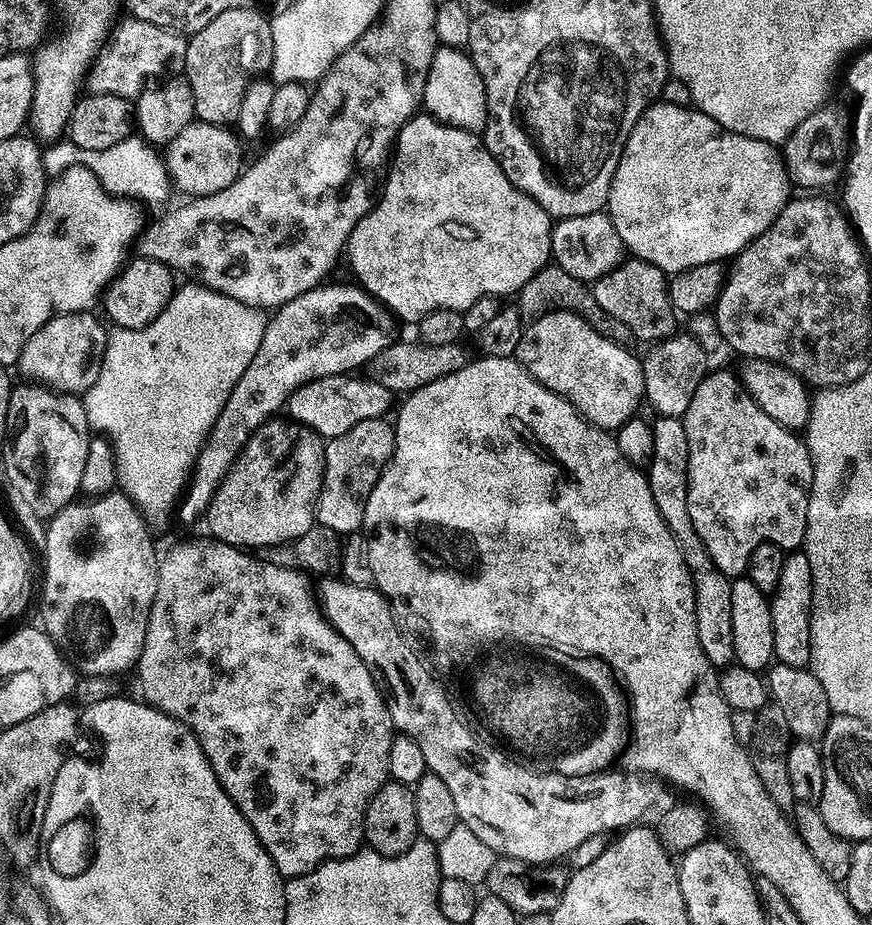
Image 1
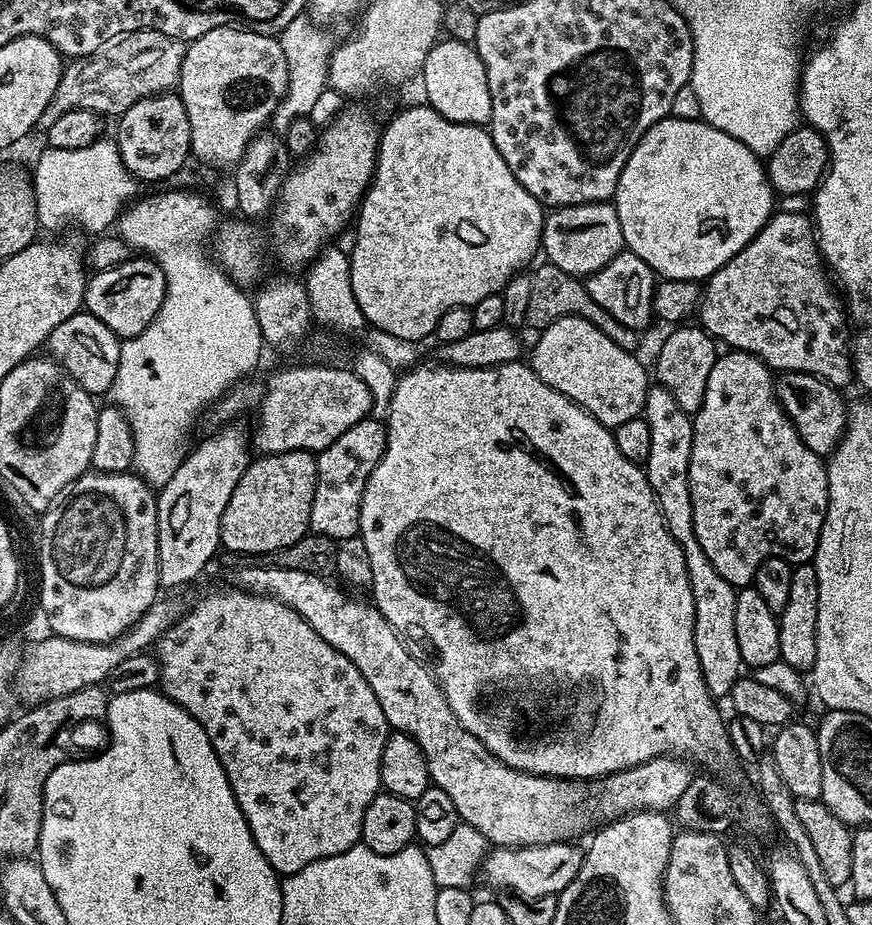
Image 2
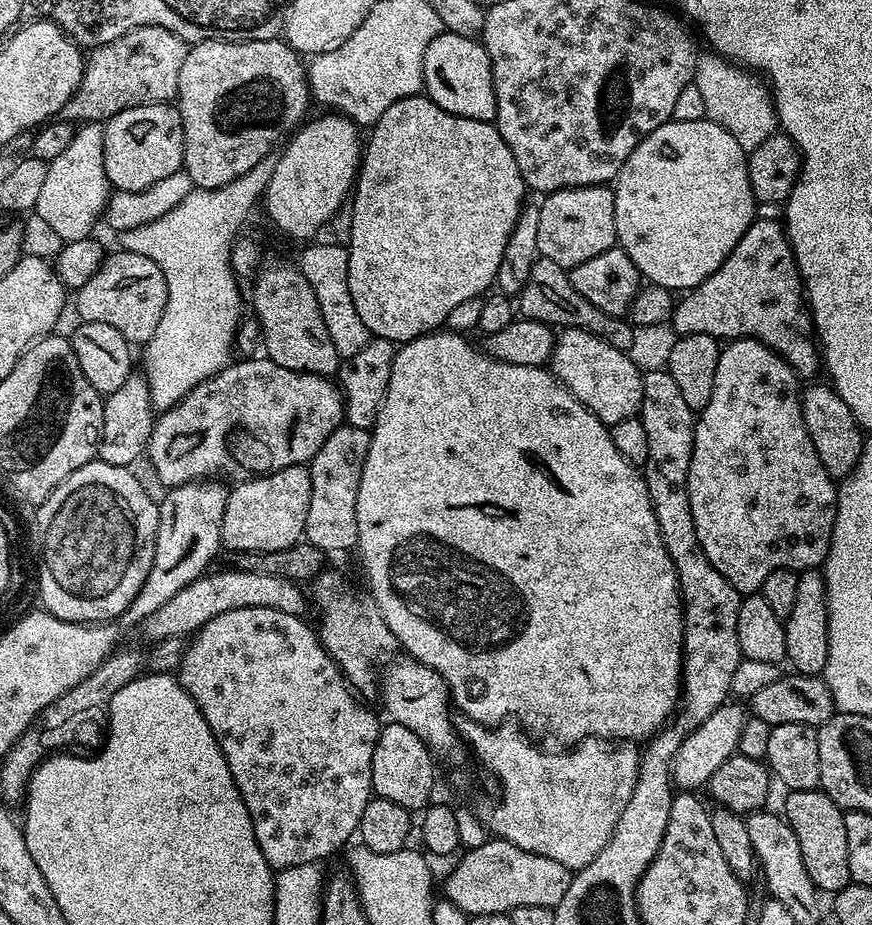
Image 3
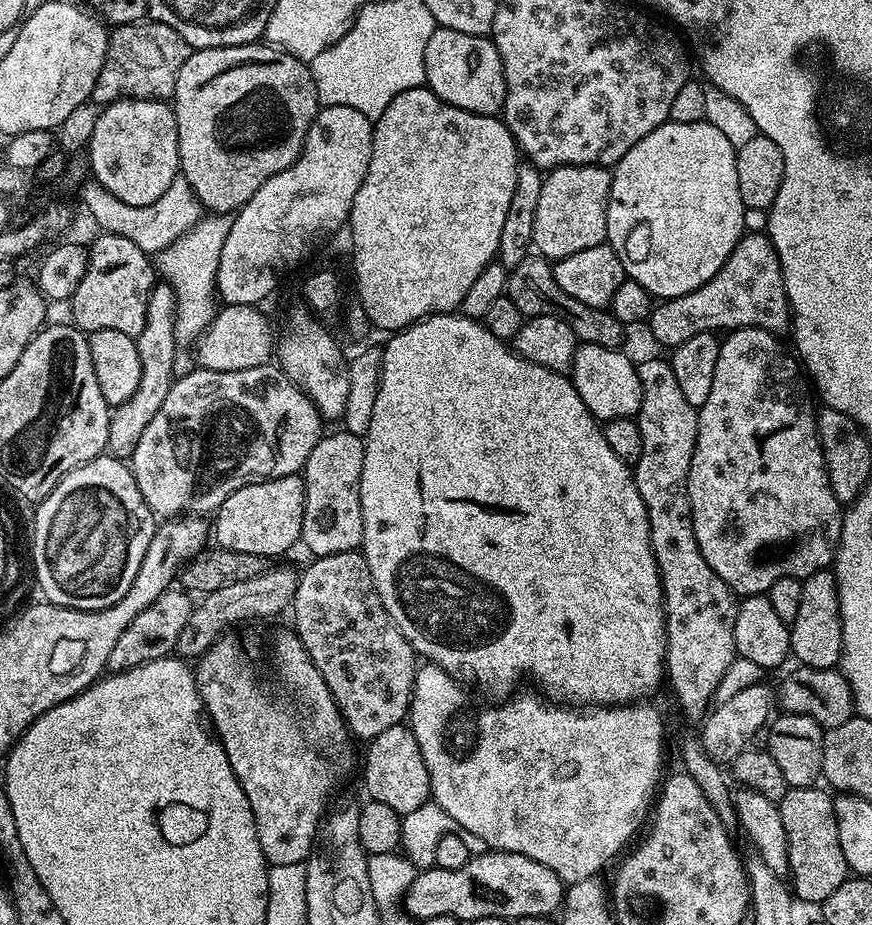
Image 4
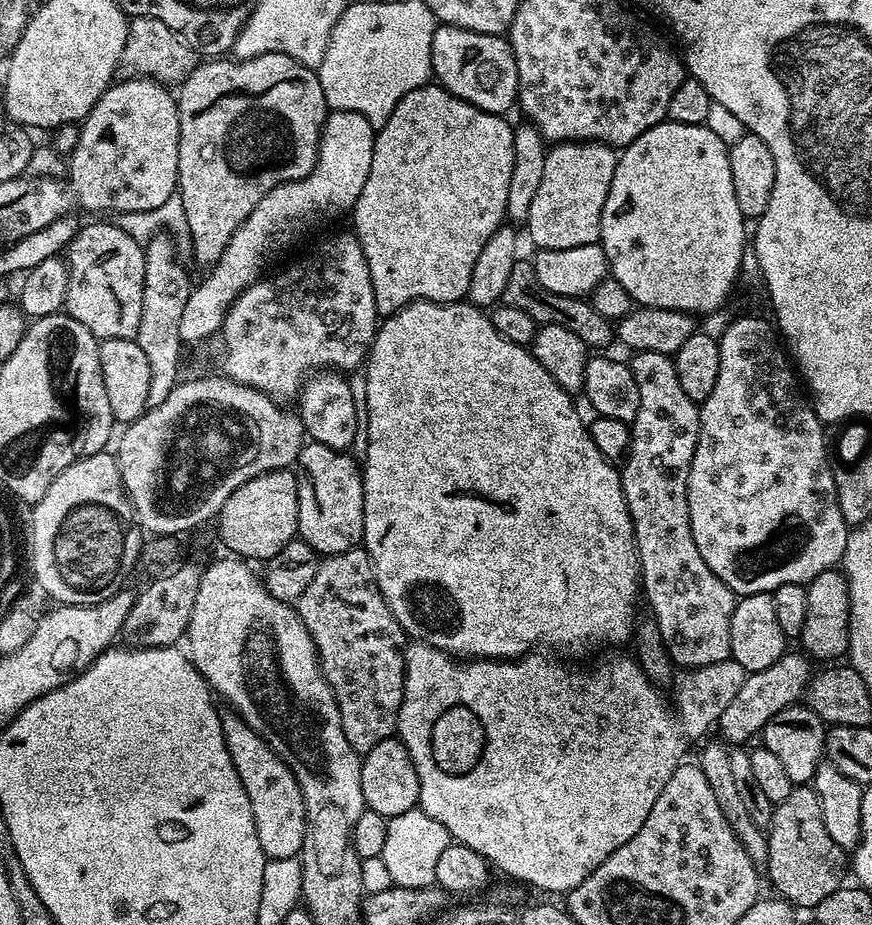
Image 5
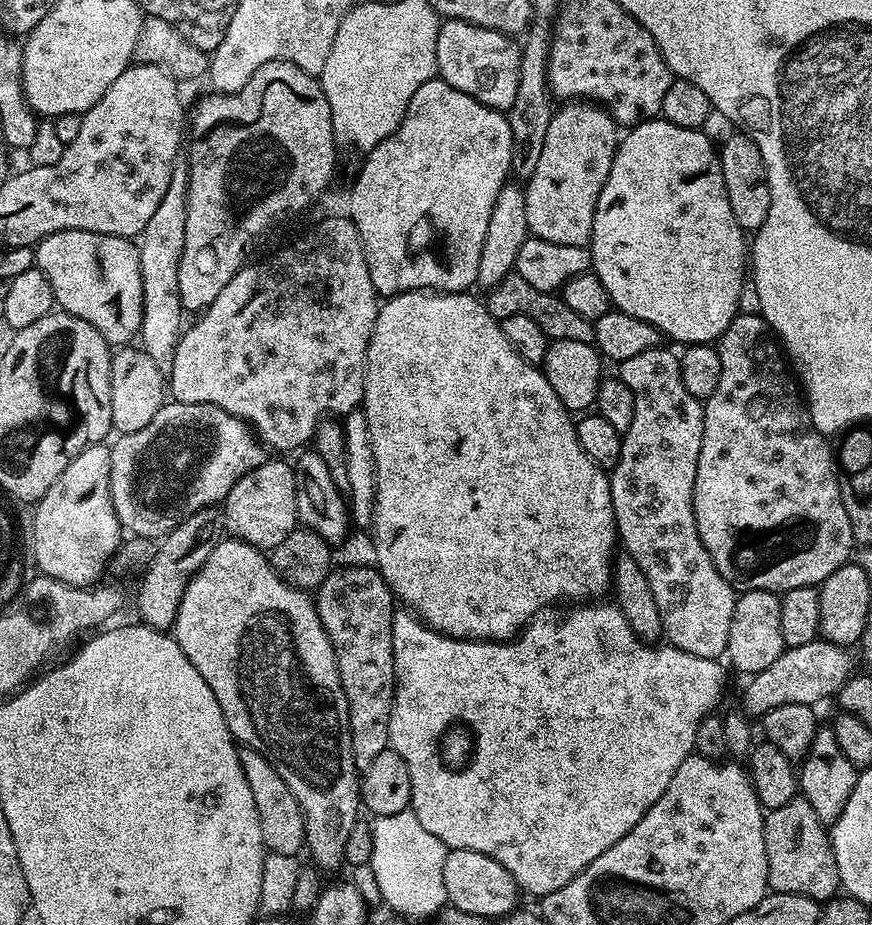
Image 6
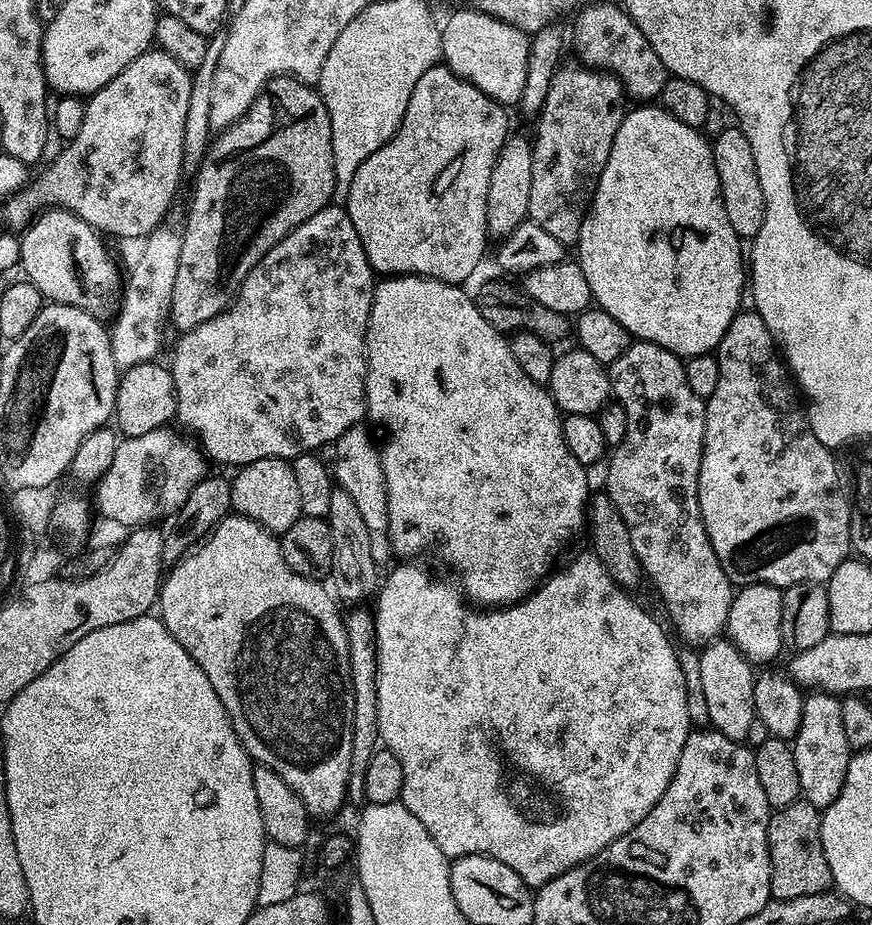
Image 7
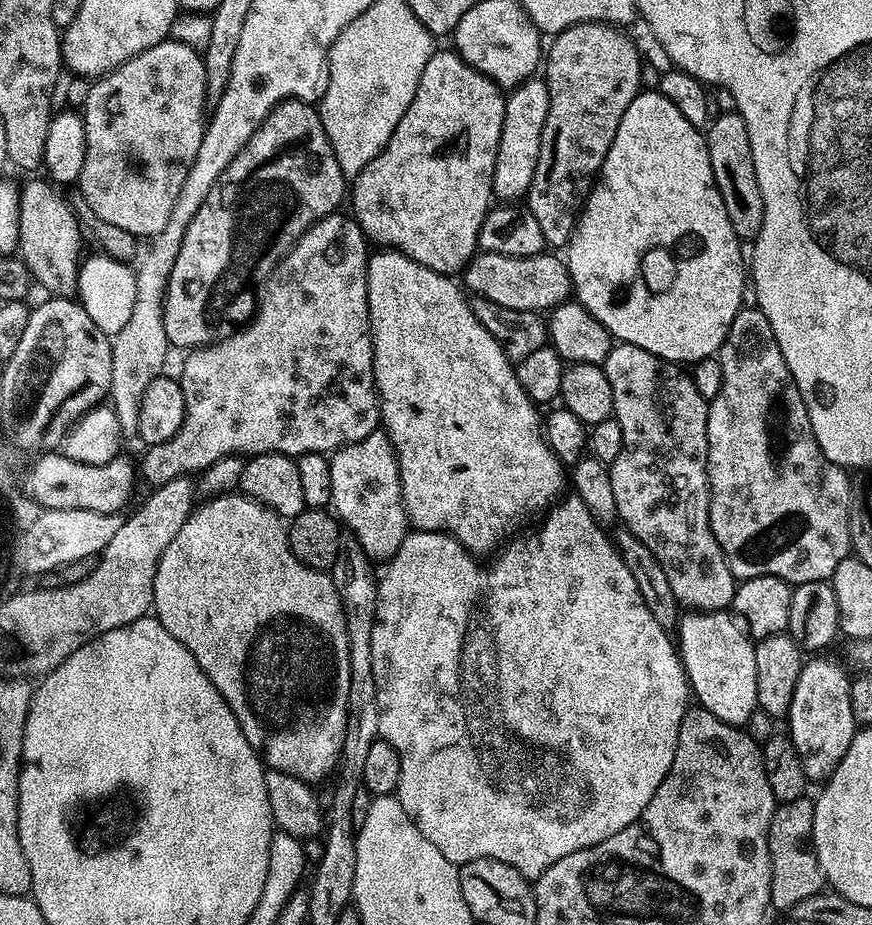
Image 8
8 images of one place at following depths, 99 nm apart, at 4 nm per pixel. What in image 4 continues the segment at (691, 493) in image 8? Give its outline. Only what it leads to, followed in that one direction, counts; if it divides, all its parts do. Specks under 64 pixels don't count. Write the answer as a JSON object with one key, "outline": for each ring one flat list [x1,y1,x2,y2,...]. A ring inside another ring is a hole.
{"outline":[[667,359,639,361,636,369,642,382,642,406,638,413,638,423,642,430,642,458,638,458,634,466,634,475,638,494,642,494,642,502,648,507,650,542,664,591,666,682,668,686,672,686,672,692,676,695,681,710,690,719,699,721,709,711,708,699,711,701,715,697,718,682,722,682,726,670,730,670,737,658,734,646,734,618,738,596,726,582,722,582,722,578,718,578,718,574,714,574,714,570,710,570,694,538,694,522,688,497,688,471,696,445,697,409,692,408,690,402,686,402,681,388,678,387,678,378,674,378,674,370]]}

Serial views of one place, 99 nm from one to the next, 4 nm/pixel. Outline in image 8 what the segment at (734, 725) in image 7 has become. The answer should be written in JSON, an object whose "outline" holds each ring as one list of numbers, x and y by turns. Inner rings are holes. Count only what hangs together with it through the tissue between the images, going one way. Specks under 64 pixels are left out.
{"outline":[[692,610,679,617,674,636,678,641,680,661,688,676,688,687,695,703,710,710,710,714,714,714,714,718,722,722,737,726,747,725,747,720,758,712,758,674,754,658,754,638,748,633,742,617,731,610]]}

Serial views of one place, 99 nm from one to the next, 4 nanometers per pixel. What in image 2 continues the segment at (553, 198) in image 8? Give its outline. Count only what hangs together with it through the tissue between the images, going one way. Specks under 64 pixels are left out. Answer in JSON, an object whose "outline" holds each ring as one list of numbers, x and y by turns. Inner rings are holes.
{"outline":[[594,202,565,208,553,208,544,217,544,233,540,239,547,263,566,270,566,274,577,278,592,276,610,258,625,251,622,238,622,222,618,222,616,205,612,202]]}

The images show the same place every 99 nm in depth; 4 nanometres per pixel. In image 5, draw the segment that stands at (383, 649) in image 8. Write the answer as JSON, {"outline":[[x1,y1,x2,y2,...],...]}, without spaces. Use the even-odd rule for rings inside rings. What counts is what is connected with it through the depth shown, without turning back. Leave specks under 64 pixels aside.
{"outline":[[412,642,404,649,405,658,405,682,404,697,401,702,401,710,397,716,398,739,406,746,410,754,410,762,414,762,414,770,418,770,418,786,420,787,420,803,418,807,425,812,434,822,442,822,450,833,453,841,458,844,470,846,470,850,480,852,484,859,489,861,493,869,505,872,516,880,525,880,544,892,561,892,567,894,578,887,586,877,594,874,618,846,626,846,638,830,642,830,642,822,650,818,650,810,654,810,654,802,658,802,658,794,662,794,662,786,670,782,670,774,685,759,684,756,684,732,688,736,700,736,708,727,715,725,720,719,722,710,730,706,730,702,742,690,742,682,745,678,745,670,738,666,731,658,722,662,714,662,705,668,694,668,683,673,684,677,677,679,676,688,676,712,680,715,680,724,676,721,674,713,668,709,664,701,665,693,656,685,648,681,646,674,631,655,616,656,605,664,597,666,593,672,579,672,576,668,567,668,548,656,543,656,543,651,532,650,515,660,477,660,475,658,453,658,447,652,438,650,429,644],[450,706,466,706,477,715,482,729,485,730,485,748,481,758,472,770,465,773,453,774,446,764,445,747,440,741,440,735,435,732,434,726,442,713]]}

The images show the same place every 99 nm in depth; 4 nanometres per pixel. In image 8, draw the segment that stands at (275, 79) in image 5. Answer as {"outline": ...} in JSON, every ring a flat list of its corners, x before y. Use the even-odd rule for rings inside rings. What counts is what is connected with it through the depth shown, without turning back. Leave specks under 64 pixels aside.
{"outline":[[283,100,258,126,246,146,226,166,216,184,186,226,174,268,164,291,162,326,173,349,204,348,244,327,256,314,258,289,272,275,284,255,322,218,346,200,346,177,334,158,319,111,301,100]]}

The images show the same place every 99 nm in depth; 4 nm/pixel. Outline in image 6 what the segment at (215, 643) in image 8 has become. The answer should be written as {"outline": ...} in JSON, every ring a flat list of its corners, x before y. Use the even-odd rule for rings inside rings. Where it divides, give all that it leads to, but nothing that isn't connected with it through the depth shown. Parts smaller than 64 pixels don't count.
{"outline":[[225,538,206,558,206,562,192,575,192,581,186,586,186,590,180,595,180,604,176,607,176,621,173,622,171,635,178,642,182,654,190,658,194,670,206,678,206,686,214,690,214,698,218,698,218,706,222,706,222,714,226,718,226,726,232,731,232,739,237,745,253,748,262,758,266,758,278,770,282,782,290,786,290,794,294,794,300,803,300,809,304,815,304,842,306,852,312,855,311,863,320,870,326,868,341,867,344,864,344,851,346,850,346,837,350,830,358,822,356,816,362,812,360,803,360,776,354,762,354,754,351,753,351,740,348,733,348,702,346,692,339,677,338,662,335,660,334,646,323,628,322,620,316,609,316,601,305,589,295,588,284,581,284,577,272,569,272,561,261,549,255,548,244,540]]}

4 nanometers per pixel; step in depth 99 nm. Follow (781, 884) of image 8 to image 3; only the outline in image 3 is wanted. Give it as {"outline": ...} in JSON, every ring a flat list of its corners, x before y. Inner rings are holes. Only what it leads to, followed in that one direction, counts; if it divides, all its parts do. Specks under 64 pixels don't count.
{"outline":[[811,788,797,792,789,791,787,795,782,815,794,830,794,838,798,838,806,874,810,874,814,886,821,893,840,892,852,879,844,812,822,790]]}

